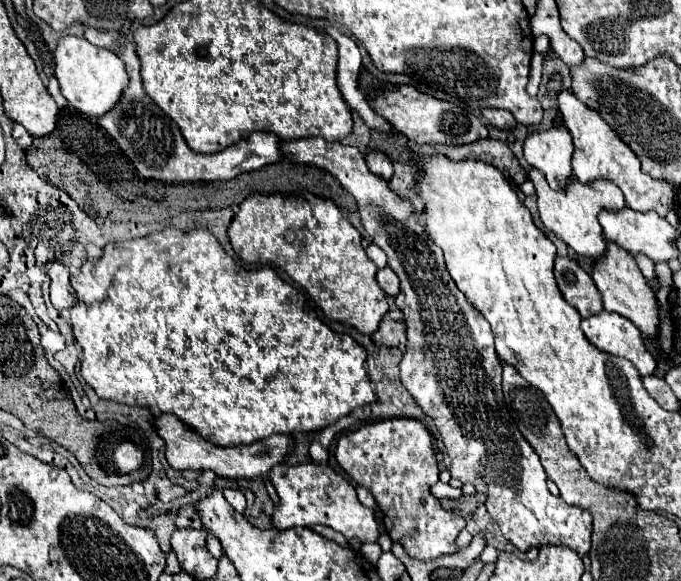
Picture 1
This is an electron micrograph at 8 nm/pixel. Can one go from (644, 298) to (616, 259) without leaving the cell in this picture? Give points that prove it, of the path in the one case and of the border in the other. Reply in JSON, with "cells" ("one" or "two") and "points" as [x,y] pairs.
{"cells":"one","points":[[628,277],[622,262]]}

